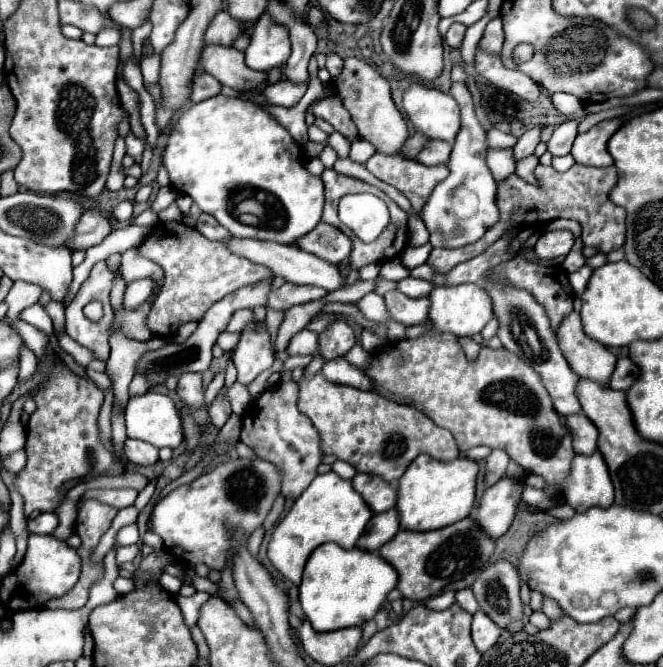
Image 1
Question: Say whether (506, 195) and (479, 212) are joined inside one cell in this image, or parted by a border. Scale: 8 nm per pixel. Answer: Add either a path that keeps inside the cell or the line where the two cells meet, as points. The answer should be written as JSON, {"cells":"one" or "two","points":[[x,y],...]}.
{"cells":"two","points":[[433,248],[457,249],[474,244],[484,236],[484,233],[490,227],[493,227],[499,221],[499,209],[495,202],[497,182]]}

